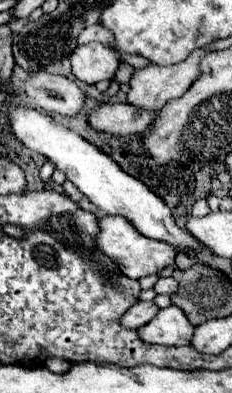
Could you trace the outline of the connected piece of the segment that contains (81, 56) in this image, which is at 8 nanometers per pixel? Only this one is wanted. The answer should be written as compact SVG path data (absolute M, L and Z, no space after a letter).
M92 42L88 46L78 46L72 56L72 74L86 82L86 84L96 84L100 80L112 80L120 58L116 56L114 50L100 42Z

